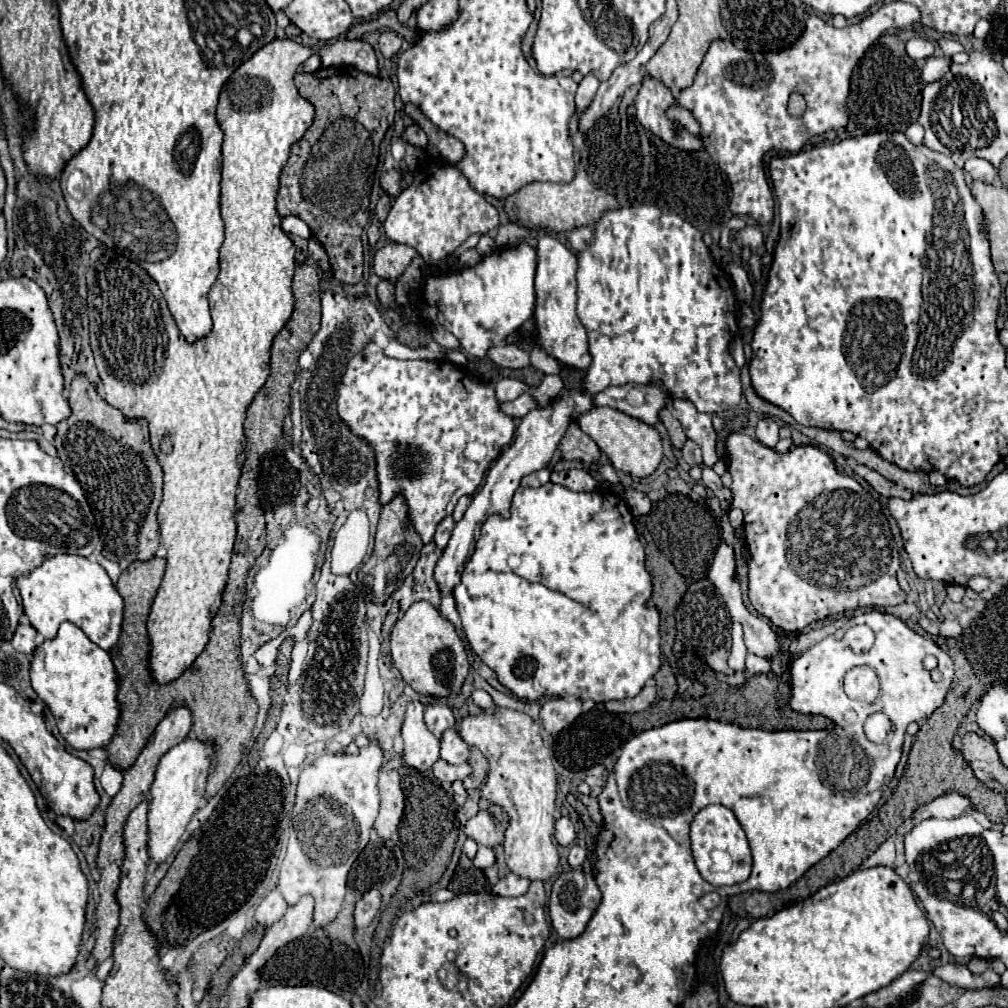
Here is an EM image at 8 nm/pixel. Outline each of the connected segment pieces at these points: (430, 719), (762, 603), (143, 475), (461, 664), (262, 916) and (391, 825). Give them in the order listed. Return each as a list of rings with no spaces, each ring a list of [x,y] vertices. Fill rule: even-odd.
[[[434,699],[432,703],[428,703],[428,705],[426,705],[424,719],[426,719],[428,729],[430,729],[436,737],[440,737],[440,733],[442,733],[442,731],[446,731],[448,727],[452,727],[452,725],[454,725],[454,721],[456,721],[456,719],[454,719],[452,709],[450,709],[450,707],[446,707],[446,705],[442,705],[442,703],[438,703],[436,699]]]
[[[742,431],[726,439],[726,451],[730,457],[728,473],[732,475],[732,507],[744,513],[744,539],[750,551],[748,597],[758,615],[768,617],[784,631],[800,631],[818,619],[856,607],[904,603],[906,593],[896,581],[900,557],[878,499],[854,477],[838,473],[828,453],[814,445],[778,453]]]
[[[76,375],[68,403],[72,415],[56,425],[58,457],[72,469],[96,517],[102,555],[110,561],[150,561],[158,547],[156,511],[162,501],[162,469],[152,453],[146,419],[130,421],[116,407],[98,397],[94,385]]]
[[[428,601],[410,605],[404,617],[396,621],[390,635],[390,649],[394,665],[402,673],[404,681],[424,695],[450,697],[458,693],[470,669],[464,643],[458,637],[454,623],[442,617],[440,611]]]
[[[272,889],[272,891],[268,893],[268,897],[264,897],[264,901],[258,905],[254,917],[256,917],[258,923],[270,927],[274,921],[278,921],[278,919],[284,915],[286,907],[288,907],[288,905],[286,905],[284,897],[280,897],[280,891],[278,891],[278,889]]]
[[[396,759],[388,761],[380,769],[378,791],[380,791],[380,813],[374,821],[374,829],[382,839],[388,839],[397,833],[400,817],[404,813],[404,793],[400,787]]]

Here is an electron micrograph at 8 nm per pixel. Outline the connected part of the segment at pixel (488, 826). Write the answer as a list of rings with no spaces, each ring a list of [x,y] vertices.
[[[486,807],[478,811],[468,823],[464,825],[466,837],[474,839],[478,845],[486,847],[496,847],[504,841],[504,831],[506,831],[506,817],[500,807]]]

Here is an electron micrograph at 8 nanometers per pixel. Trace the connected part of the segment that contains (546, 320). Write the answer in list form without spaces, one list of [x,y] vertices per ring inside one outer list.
[[[544,235],[536,247],[536,307],[534,307],[534,345],[540,345],[550,357],[566,367],[588,369],[592,357],[588,353],[586,329],[576,315],[576,255],[570,247],[552,235]]]

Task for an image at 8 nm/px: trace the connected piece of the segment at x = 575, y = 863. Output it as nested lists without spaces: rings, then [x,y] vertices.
[[[574,843],[574,845],[570,847],[570,853],[568,853],[568,863],[570,863],[570,867],[572,867],[572,869],[578,869],[586,859],[588,859],[588,849]]]

